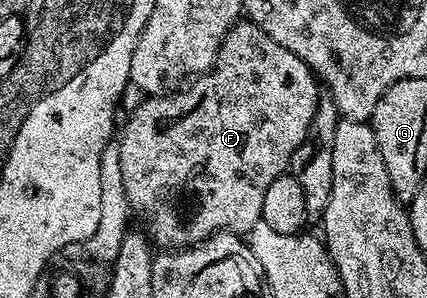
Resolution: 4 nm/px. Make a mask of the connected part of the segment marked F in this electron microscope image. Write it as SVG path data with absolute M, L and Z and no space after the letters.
M250 21L231 26L210 71L187 85L184 91L144 98L140 107L126 116L127 124L122 124L117 139L128 205L159 249L193 247L218 231L250 232L251 226L262 220L269 185L290 168L293 153L305 141L321 98L320 80L309 64Z

